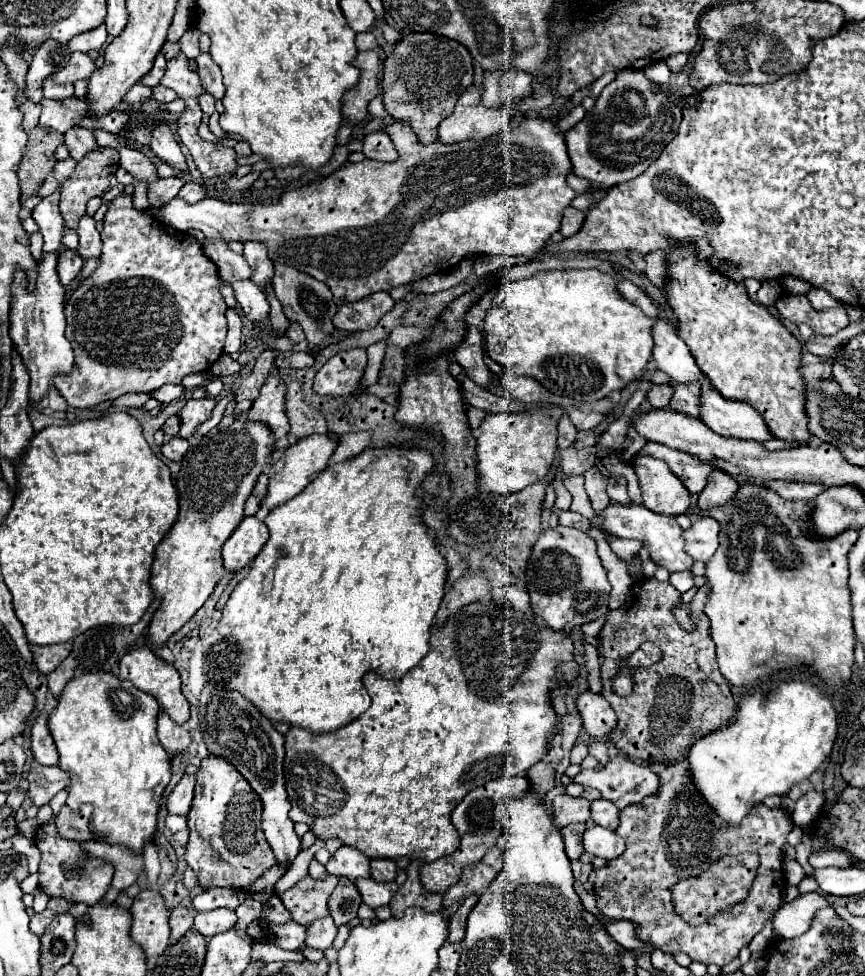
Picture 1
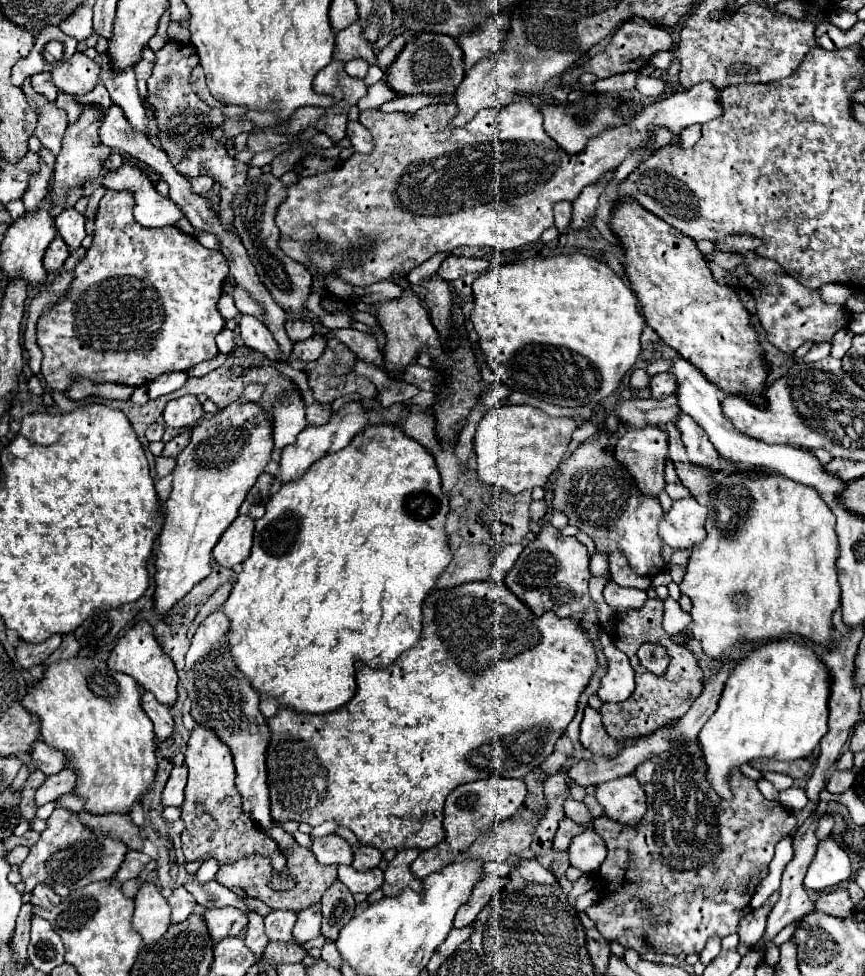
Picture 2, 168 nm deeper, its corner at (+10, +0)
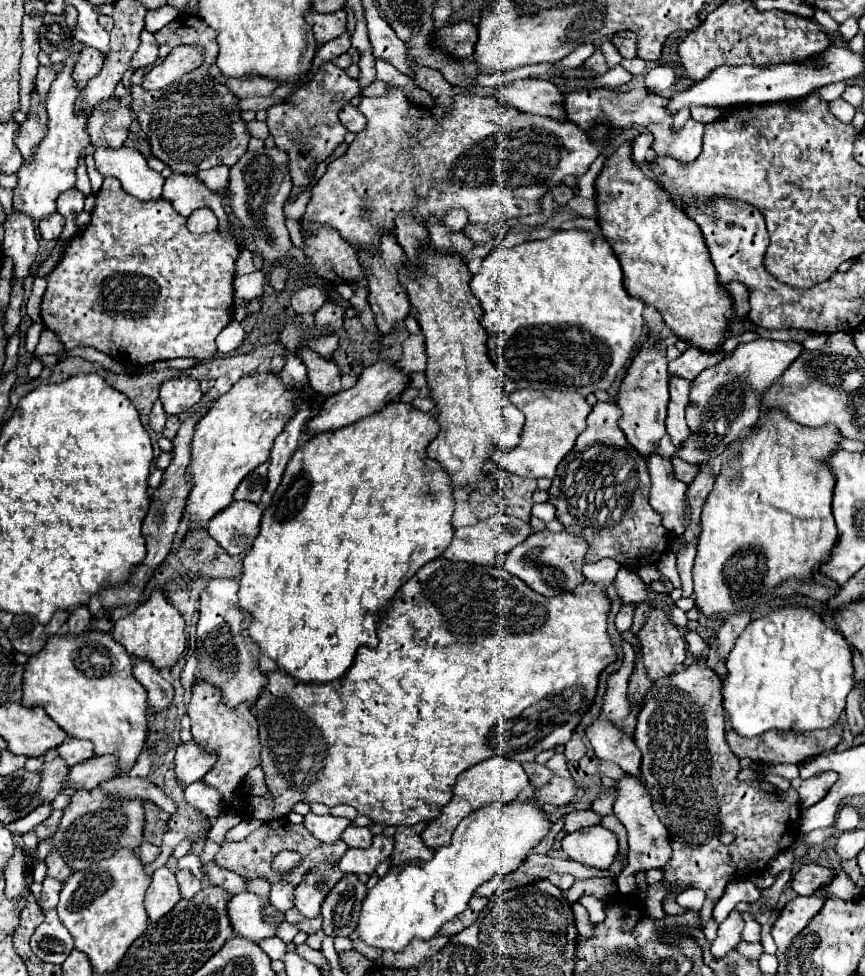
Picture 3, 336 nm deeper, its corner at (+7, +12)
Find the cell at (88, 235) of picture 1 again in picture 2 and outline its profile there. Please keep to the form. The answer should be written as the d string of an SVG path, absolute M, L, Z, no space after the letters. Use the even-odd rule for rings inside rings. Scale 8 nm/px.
M64 209L56 217L56 229L70 249L78 249L82 239L86 237L84 221L86 221L84 215L80 215L76 209Z

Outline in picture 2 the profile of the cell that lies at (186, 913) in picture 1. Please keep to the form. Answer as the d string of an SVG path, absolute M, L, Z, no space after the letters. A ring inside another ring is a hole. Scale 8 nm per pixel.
M174 889L172 897L168 899L170 907L172 907L172 917L170 917L170 923L182 923L188 919L188 915L196 909L196 901L194 897L184 889Z

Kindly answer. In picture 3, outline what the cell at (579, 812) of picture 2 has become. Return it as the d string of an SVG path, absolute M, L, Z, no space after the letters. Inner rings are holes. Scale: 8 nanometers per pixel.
M551 777L551 781L539 789L535 789L533 797L537 799L537 803L545 805L565 805L573 799L577 787L573 783L573 779L561 779L561 777Z

